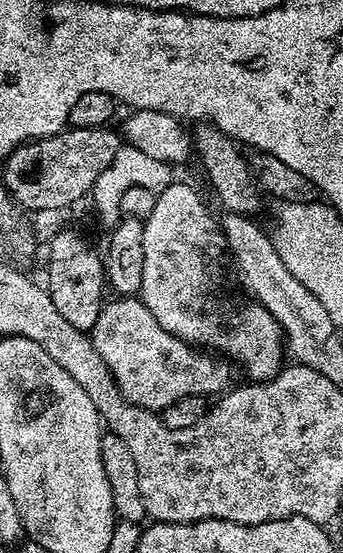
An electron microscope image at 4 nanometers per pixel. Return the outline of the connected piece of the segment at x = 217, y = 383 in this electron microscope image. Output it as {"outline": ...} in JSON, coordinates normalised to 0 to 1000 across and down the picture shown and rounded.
{"outline":[[[397,537],[318,539],[292,557],[286,580],[274,580],[262,611],[274,631],[286,631],[286,646],[297,646],[297,653],[321,667],[364,725],[420,736],[429,743],[475,745],[478,736],[519,725],[519,718],[638,716],[662,709],[679,691],[673,675],[653,665],[650,647],[621,646],[603,633],[574,631],[563,622],[531,617],[484,595],[472,595],[472,588],[449,580],[449,566],[437,566],[437,559],[426,559],[420,546]]]}

